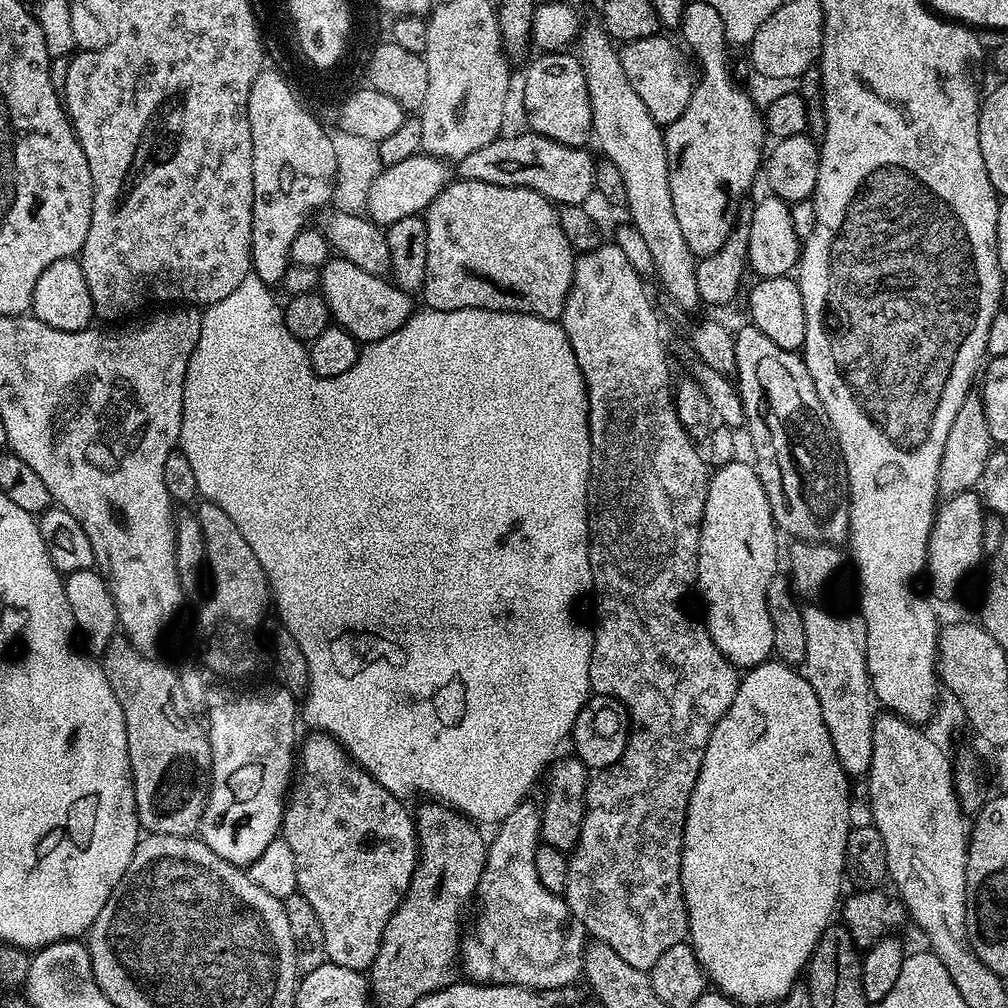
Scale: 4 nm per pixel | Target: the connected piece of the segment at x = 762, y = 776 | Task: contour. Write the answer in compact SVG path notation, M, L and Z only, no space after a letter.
M769 658L762 664L749 668L743 673L734 702L730 710L714 726L708 744L704 747L702 766L690 794L684 823L684 845L682 846L682 894L688 907L688 935L694 954L704 968L704 974L714 985L715 991L742 1006L748 1004L779 1005L782 997L791 988L797 987L799 978L812 959L812 952L818 946L822 934L833 923L832 911L837 911L841 903L840 883L846 880L844 855L846 838L850 831L848 824L848 783L850 777L839 764L838 754L830 740L826 723L822 720L818 697L811 689L810 682L793 665L782 664L775 658Z

